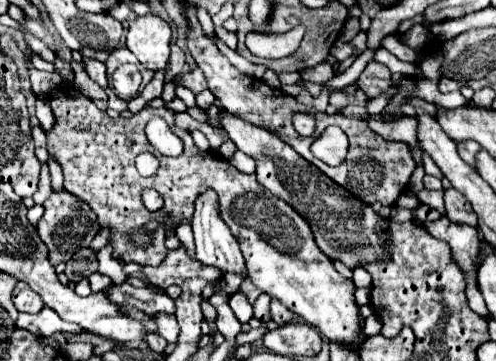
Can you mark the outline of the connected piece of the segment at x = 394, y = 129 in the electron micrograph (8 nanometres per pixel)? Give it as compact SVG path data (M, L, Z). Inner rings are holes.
M369 117L365 121L370 129L382 136L385 140L404 142L415 145L420 149L415 136L417 120L414 117L405 117L403 120L393 124L384 124Z

